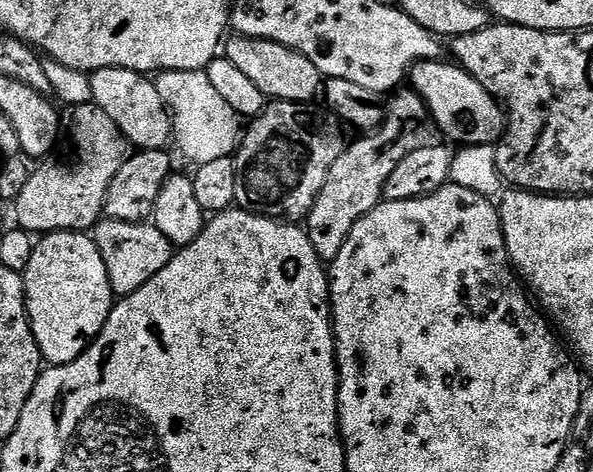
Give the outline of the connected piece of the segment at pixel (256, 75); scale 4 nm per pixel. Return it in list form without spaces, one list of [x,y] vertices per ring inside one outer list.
[[[231,34],[224,43],[224,57],[242,70],[271,100],[283,103],[314,103],[324,87],[324,77],[299,51],[288,49],[276,41]]]

